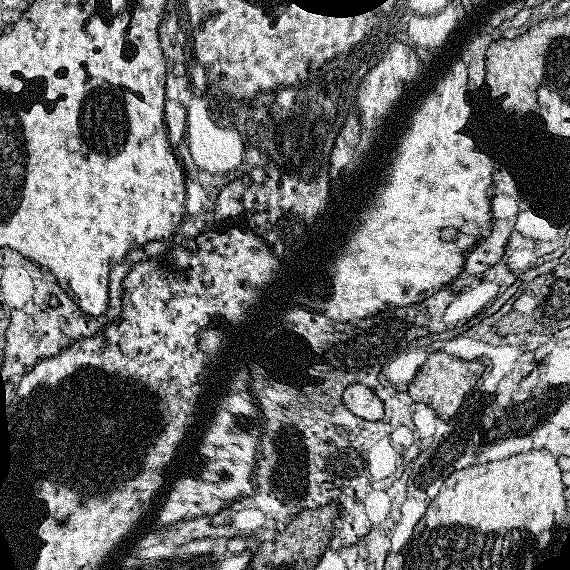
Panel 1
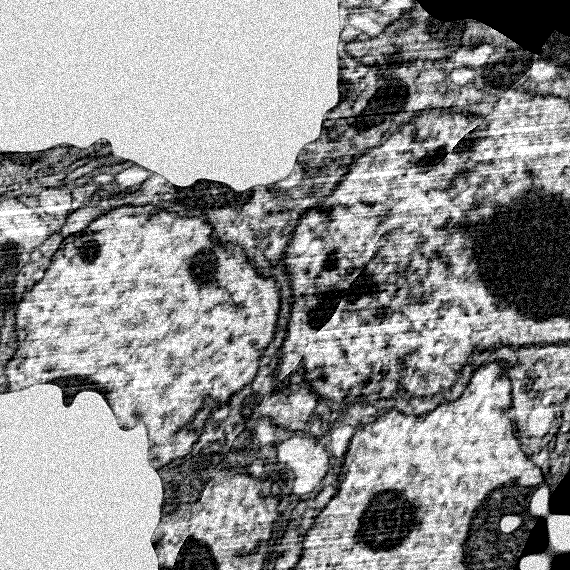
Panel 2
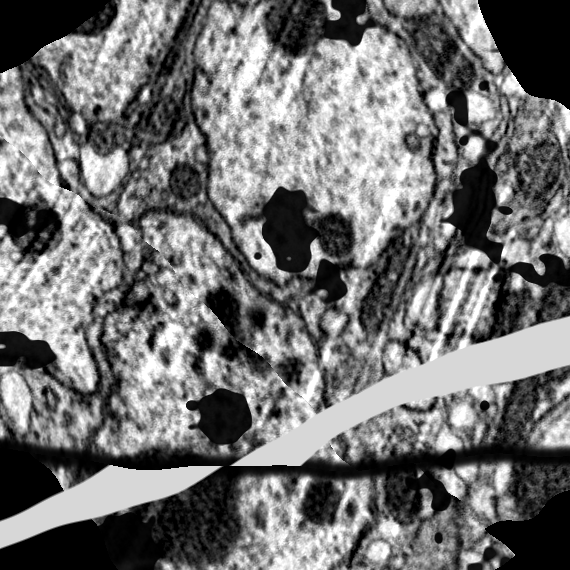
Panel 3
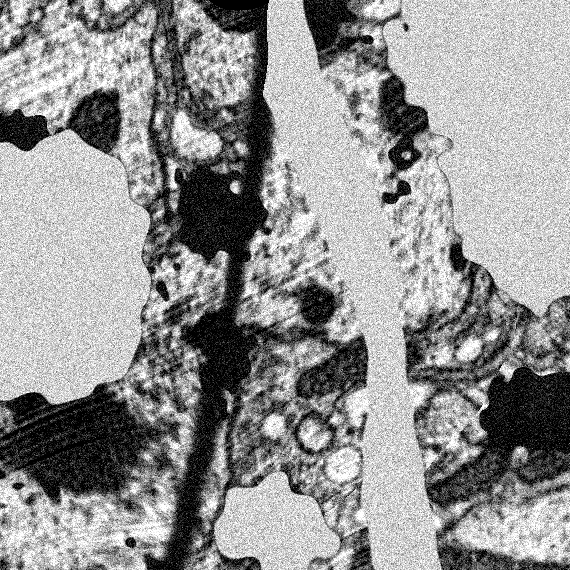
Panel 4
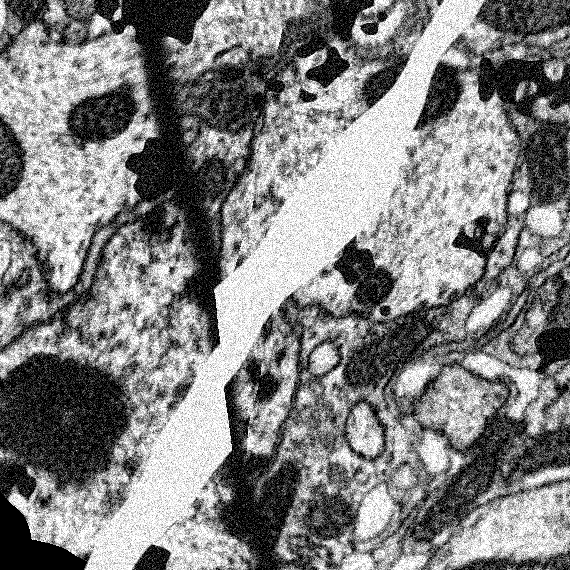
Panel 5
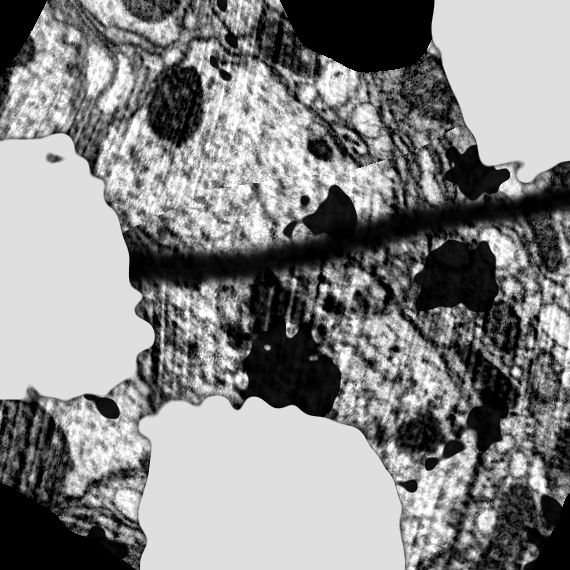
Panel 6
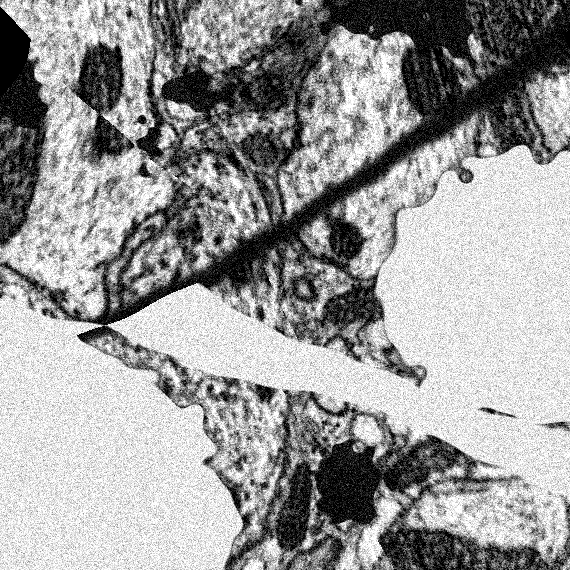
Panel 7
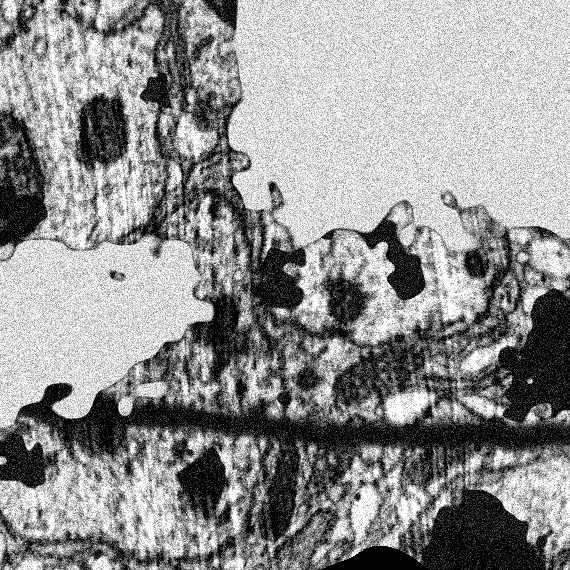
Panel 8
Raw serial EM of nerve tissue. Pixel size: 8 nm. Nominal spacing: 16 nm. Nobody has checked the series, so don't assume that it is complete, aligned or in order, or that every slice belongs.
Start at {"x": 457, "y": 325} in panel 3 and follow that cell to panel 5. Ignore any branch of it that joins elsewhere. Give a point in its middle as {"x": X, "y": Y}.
{"x": 460, "y": 404}

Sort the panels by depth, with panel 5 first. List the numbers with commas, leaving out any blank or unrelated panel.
5, 1, 3, 7, 8, 6, 4, 2

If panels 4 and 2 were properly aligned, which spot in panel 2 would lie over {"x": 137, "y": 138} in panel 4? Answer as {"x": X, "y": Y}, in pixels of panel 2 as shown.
{"x": 353, "y": 488}

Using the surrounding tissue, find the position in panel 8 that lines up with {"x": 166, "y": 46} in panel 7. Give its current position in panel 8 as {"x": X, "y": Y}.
{"x": 174, "y": 87}

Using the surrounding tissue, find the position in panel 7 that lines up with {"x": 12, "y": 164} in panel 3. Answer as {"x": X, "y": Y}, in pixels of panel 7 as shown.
{"x": 109, "y": 5}

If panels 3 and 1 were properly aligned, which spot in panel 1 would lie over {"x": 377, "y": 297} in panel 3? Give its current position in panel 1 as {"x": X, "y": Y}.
{"x": 351, "y": 349}

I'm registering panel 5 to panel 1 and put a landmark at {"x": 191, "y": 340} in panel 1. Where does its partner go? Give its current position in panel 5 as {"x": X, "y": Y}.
{"x": 163, "y": 313}

